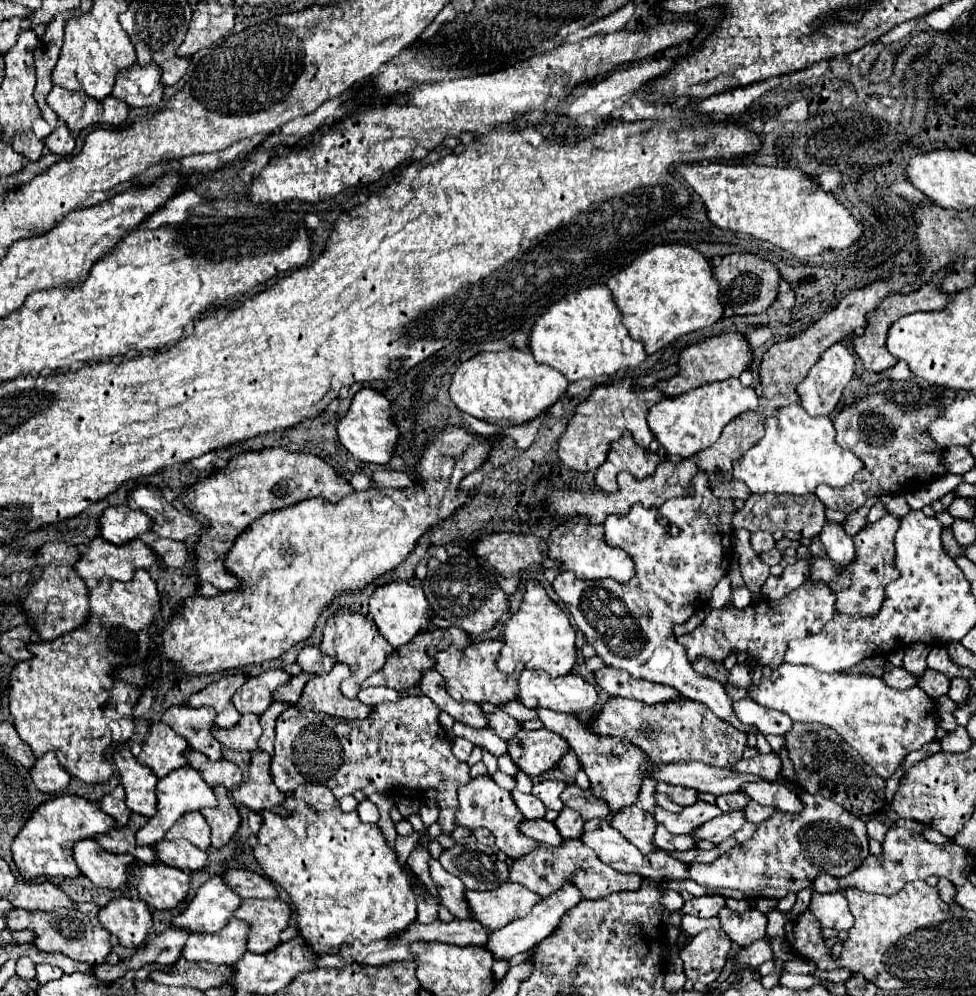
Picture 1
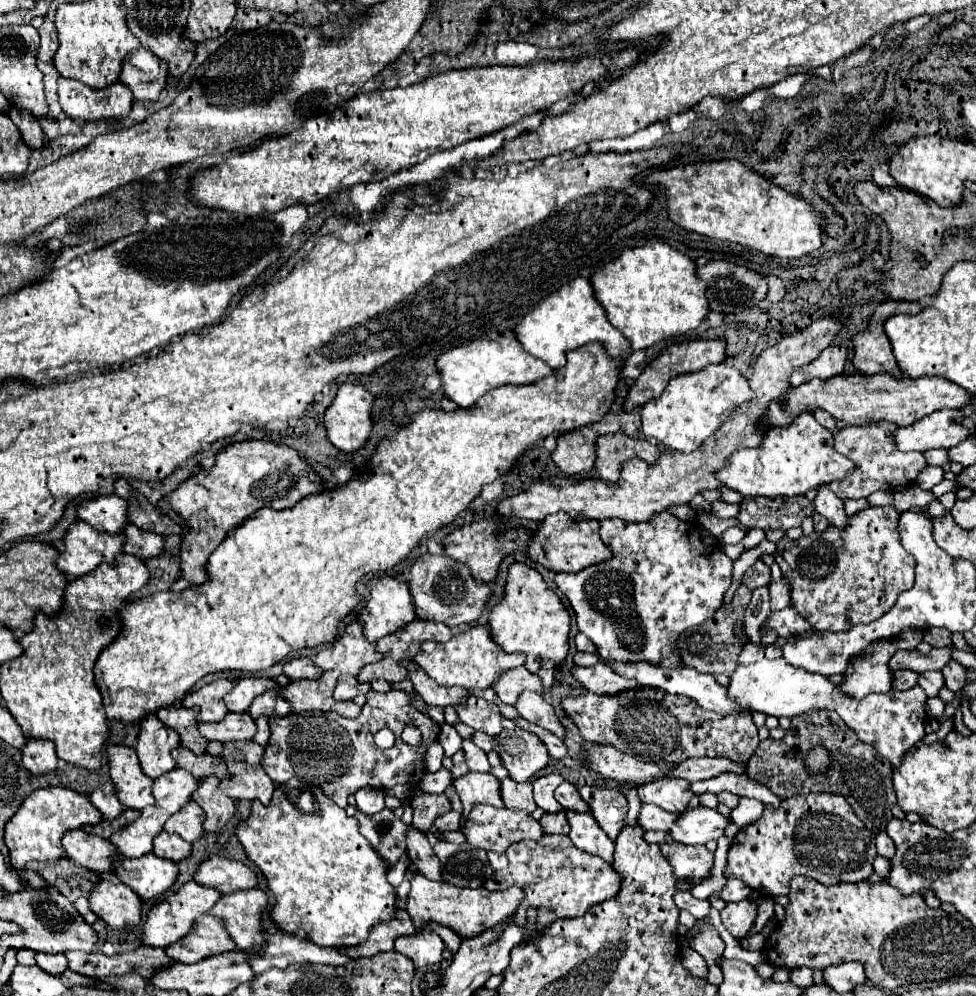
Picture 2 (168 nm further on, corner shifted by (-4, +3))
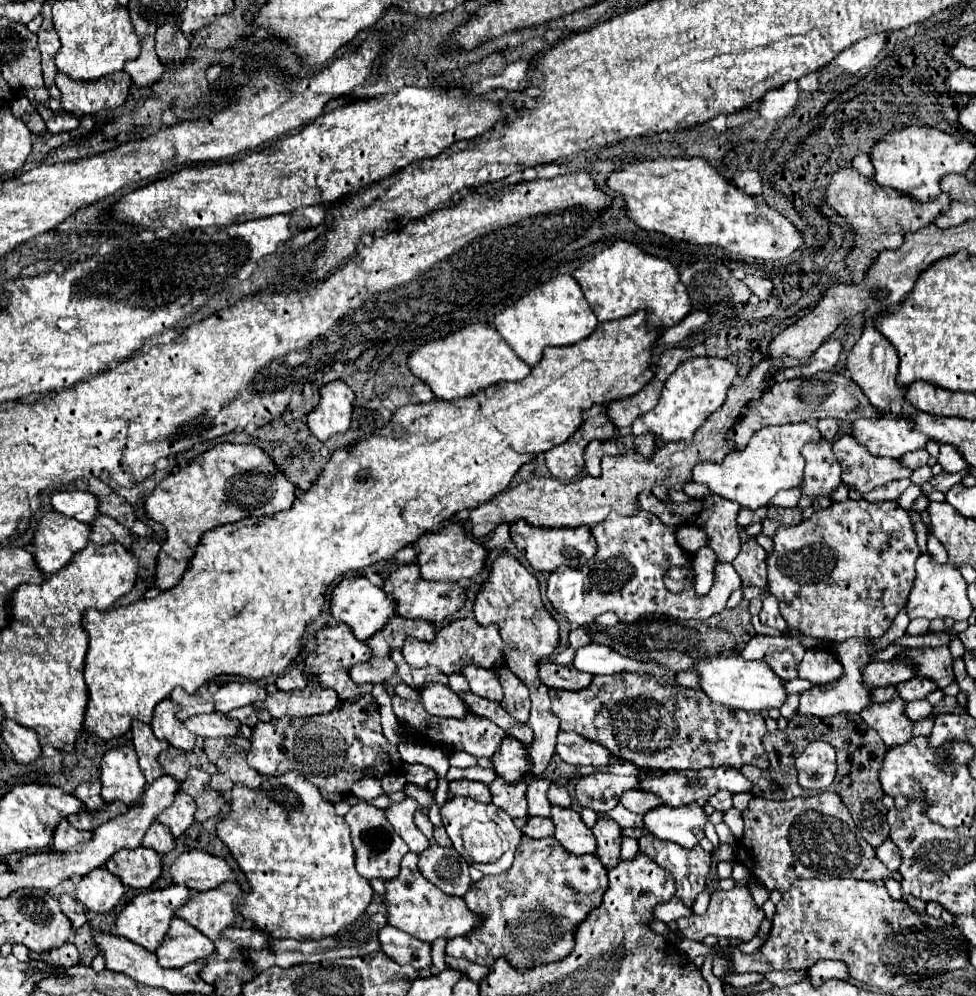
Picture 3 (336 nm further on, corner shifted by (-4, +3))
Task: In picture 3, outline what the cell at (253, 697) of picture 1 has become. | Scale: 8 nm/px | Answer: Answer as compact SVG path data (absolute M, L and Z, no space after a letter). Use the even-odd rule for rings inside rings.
M230 682L222 684L214 694L214 708L222 714L228 714L234 708L254 704L256 700L264 700L266 690L256 682Z

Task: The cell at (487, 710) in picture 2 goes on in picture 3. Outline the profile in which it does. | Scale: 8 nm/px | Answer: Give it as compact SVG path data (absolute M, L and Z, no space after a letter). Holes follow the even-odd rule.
M428 682L424 688L418 688L418 696L424 710L434 716L462 718L470 712L468 706L464 706L464 702L460 700L460 696L440 682Z

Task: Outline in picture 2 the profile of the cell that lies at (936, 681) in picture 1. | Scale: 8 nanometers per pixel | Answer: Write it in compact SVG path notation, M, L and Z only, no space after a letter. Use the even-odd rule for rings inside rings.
M924 672L924 674L920 674L918 684L924 688L928 698L934 698L934 696L938 696L940 688L944 686L944 676L940 672Z

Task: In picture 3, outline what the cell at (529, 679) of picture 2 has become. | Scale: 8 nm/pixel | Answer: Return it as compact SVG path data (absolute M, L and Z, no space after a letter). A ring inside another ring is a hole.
M464 666L460 674L468 680L468 686L474 694L492 702L500 702L500 698L504 696L500 682L496 682L496 674L492 674L492 670L484 670L482 666Z

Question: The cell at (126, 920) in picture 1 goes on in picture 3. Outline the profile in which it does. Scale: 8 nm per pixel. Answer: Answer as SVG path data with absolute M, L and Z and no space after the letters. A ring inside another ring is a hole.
M96 868L76 882L76 900L92 912L108 912L116 908L126 894L124 884L108 870Z

